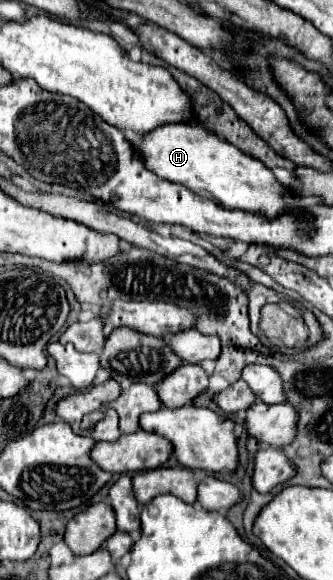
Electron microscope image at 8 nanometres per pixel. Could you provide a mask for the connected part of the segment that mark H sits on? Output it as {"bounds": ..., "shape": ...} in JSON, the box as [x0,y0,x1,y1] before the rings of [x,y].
{"bounds":[136,122,292,216],"shape":[[[172,122],[156,126],[154,130],[138,136],[136,152],[140,152],[144,166],[156,176],[184,184],[198,196],[216,200],[216,204],[224,208],[264,212],[266,216],[276,216],[276,212],[292,208],[290,204],[284,204],[282,194],[286,188],[274,180],[270,168],[198,124]]]}

